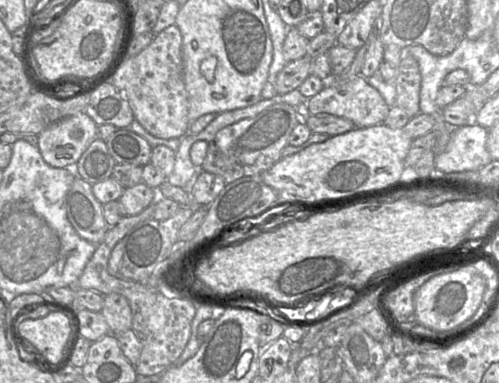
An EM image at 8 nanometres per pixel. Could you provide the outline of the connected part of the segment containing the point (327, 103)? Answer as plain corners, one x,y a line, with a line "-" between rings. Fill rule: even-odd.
359,75
351,80
331,79
326,82
326,85
318,94
308,99
303,109
304,116
331,114
352,121
355,128
382,124
386,119
390,106
365,77

